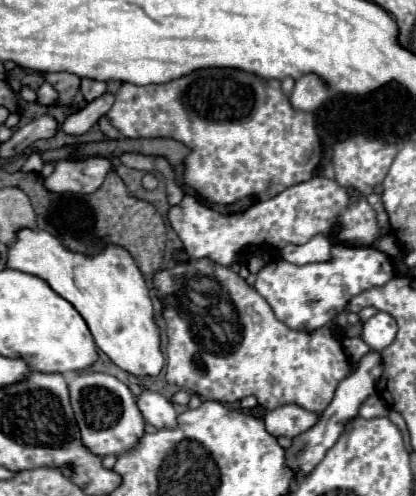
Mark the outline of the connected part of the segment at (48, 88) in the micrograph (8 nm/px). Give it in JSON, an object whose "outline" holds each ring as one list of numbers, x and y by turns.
{"outline":[[43,82,43,86,37,90,37,104,51,106,57,100,57,96,59,96,57,90,49,82]]}

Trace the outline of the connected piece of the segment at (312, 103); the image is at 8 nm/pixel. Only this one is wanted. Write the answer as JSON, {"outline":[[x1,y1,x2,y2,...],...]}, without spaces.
{"outline":[[305,74,295,82,291,104,297,110,317,110,329,98,329,86,317,74]]}

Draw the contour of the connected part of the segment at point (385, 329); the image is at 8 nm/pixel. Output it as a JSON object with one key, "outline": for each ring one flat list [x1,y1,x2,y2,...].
{"outline":[[377,312,375,316,371,316,365,326,363,326,363,334,361,338,375,350,381,352,383,348,387,348,397,334,397,324,395,320,387,314,387,312]]}

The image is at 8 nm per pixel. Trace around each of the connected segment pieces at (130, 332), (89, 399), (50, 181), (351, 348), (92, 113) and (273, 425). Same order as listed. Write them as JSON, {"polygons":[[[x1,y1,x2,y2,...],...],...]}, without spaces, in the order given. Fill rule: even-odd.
{"polygons":[[[19,228,15,232,13,244,7,250,7,268,43,278,59,296,69,300,77,308,77,312,85,318,97,348,101,348,119,368,135,376,157,376,161,372,165,358,159,350,159,328,153,320,153,304,143,274,139,272,135,260,127,250,123,250,121,246,105,246,103,252,87,256,67,250,67,246,63,246,63,242,59,242,59,238,55,238,53,234,47,234,47,230]],[[103,372,77,374,69,382,69,392,83,442,91,452,99,456,107,456,107,454,119,456,131,450,137,444,137,440,143,436,145,420,137,406,137,398,131,394,129,386,117,380,115,376]],[[101,156,85,160,59,160,55,164,55,172,45,178,45,188,51,192,91,194,103,184,109,170,111,162]],[[361,338,343,340,343,348,347,348,347,356,351,358,351,362,359,362,367,352,371,352,371,348]],[[105,92,97,100,89,102,83,110,79,110,77,114,69,116,63,122,63,132,67,132,67,134,85,134,101,116,107,114,107,110,113,106,113,100,115,100,115,96]],[[287,404,287,406,279,406,271,412,265,414,265,424,267,424,267,432,273,436,299,436,301,432,309,430,311,426,315,426,315,422,319,422,321,414,317,412,309,412,303,410,301,406,295,404]]]}

